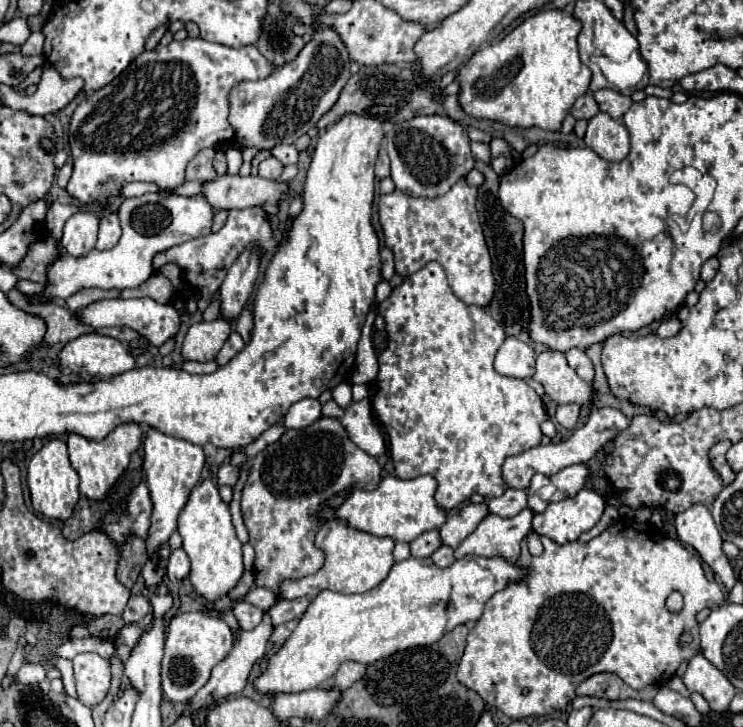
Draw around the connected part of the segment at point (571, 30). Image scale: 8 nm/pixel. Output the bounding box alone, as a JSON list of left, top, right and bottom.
[455,9,591,131]

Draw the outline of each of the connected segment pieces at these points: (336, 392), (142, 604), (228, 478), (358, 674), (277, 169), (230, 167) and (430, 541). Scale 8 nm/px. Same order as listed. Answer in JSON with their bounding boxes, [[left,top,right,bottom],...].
[[333,383,351,409],[123,595,149,623],[217,463,239,485],[333,661,367,691],[259,157,283,179],[227,149,241,175],[411,529,441,559]]

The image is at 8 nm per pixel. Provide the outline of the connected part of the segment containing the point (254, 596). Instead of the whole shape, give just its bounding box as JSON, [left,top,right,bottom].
[243,587,277,611]

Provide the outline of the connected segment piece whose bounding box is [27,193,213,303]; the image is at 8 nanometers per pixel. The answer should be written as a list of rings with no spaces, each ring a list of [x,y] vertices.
[[[145,193],[141,197],[127,199],[119,209],[119,219],[123,227],[123,235],[113,249],[97,251],[93,249],[89,255],[75,259],[69,253],[59,253],[51,265],[47,267],[47,283],[43,293],[27,295],[31,303],[47,303],[55,297],[67,299],[81,289],[99,287],[99,289],[127,289],[137,287],[153,275],[151,259],[155,253],[165,251],[173,245],[185,243],[189,239],[211,233],[213,225],[213,207],[205,201],[205,197],[165,197],[161,193]]]

